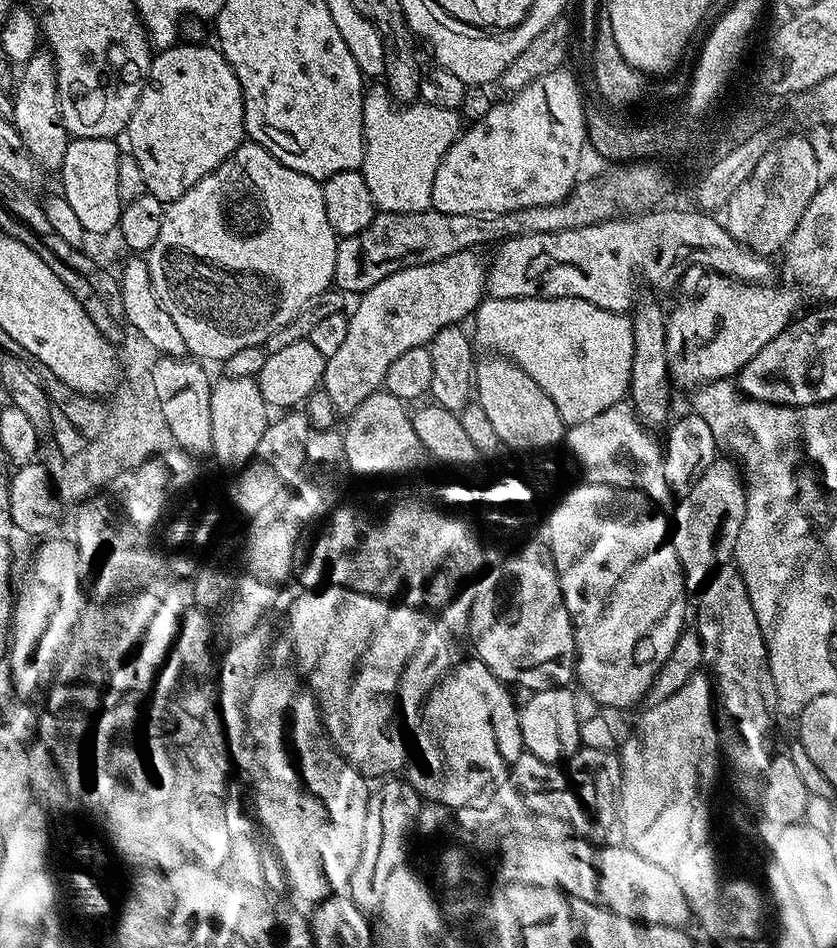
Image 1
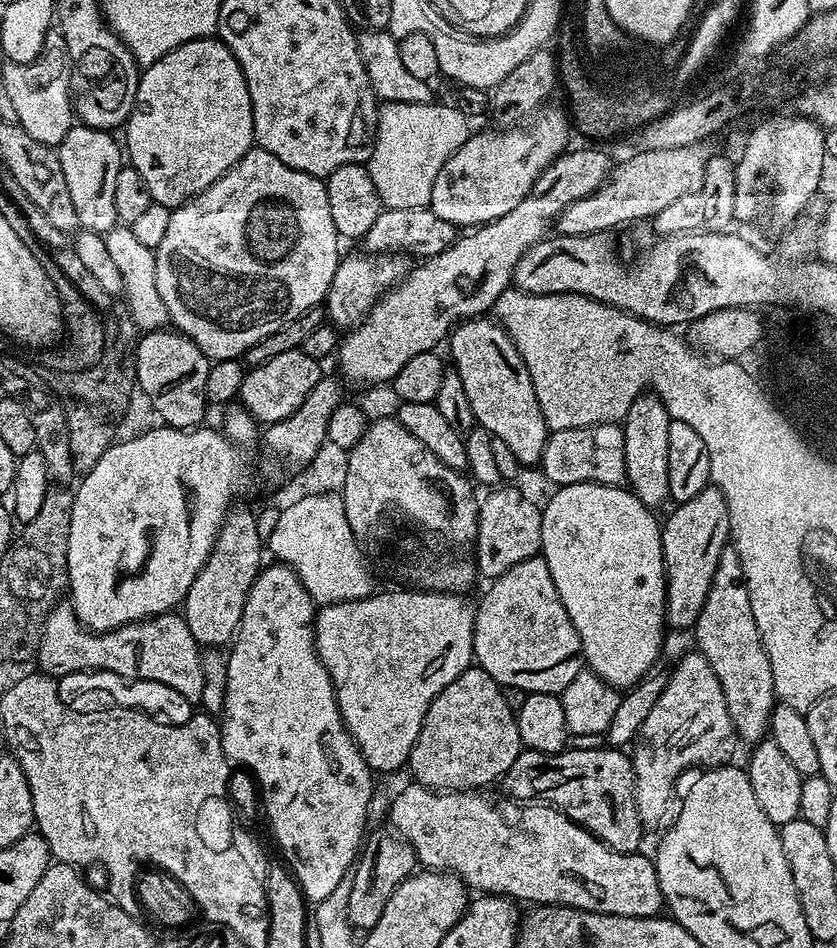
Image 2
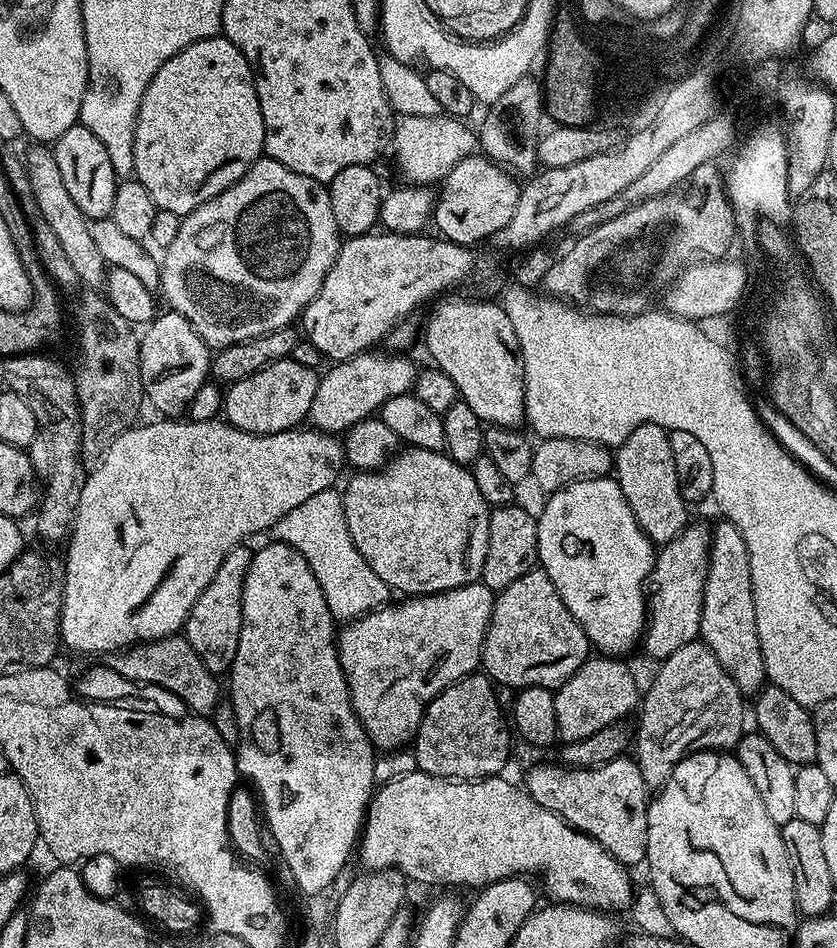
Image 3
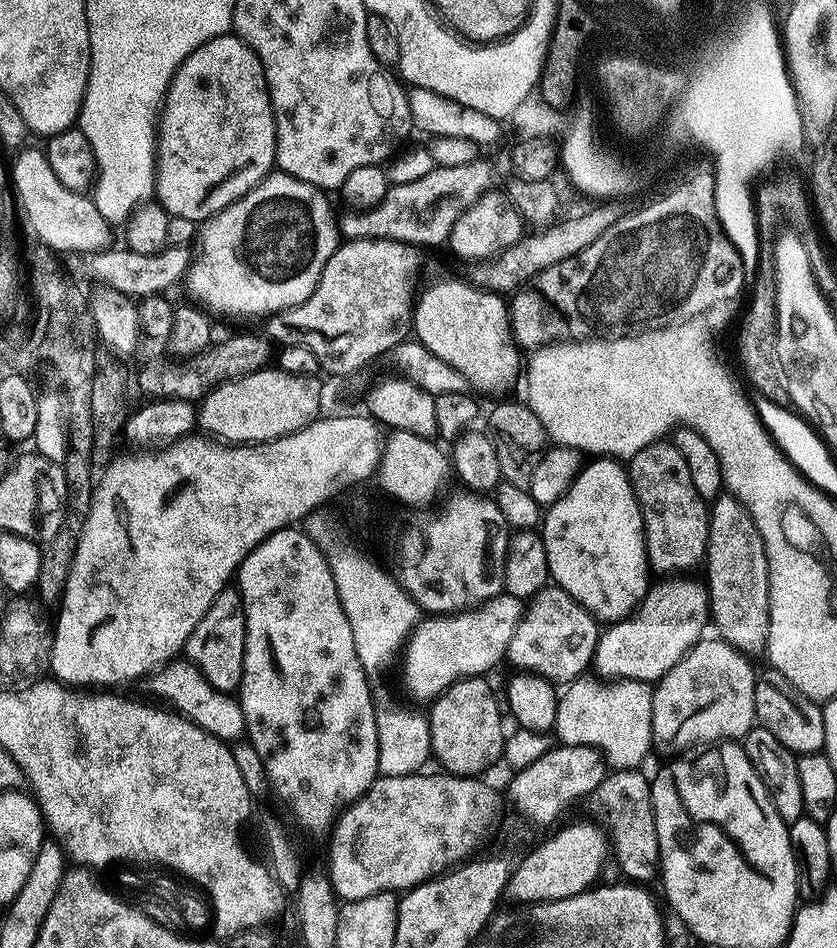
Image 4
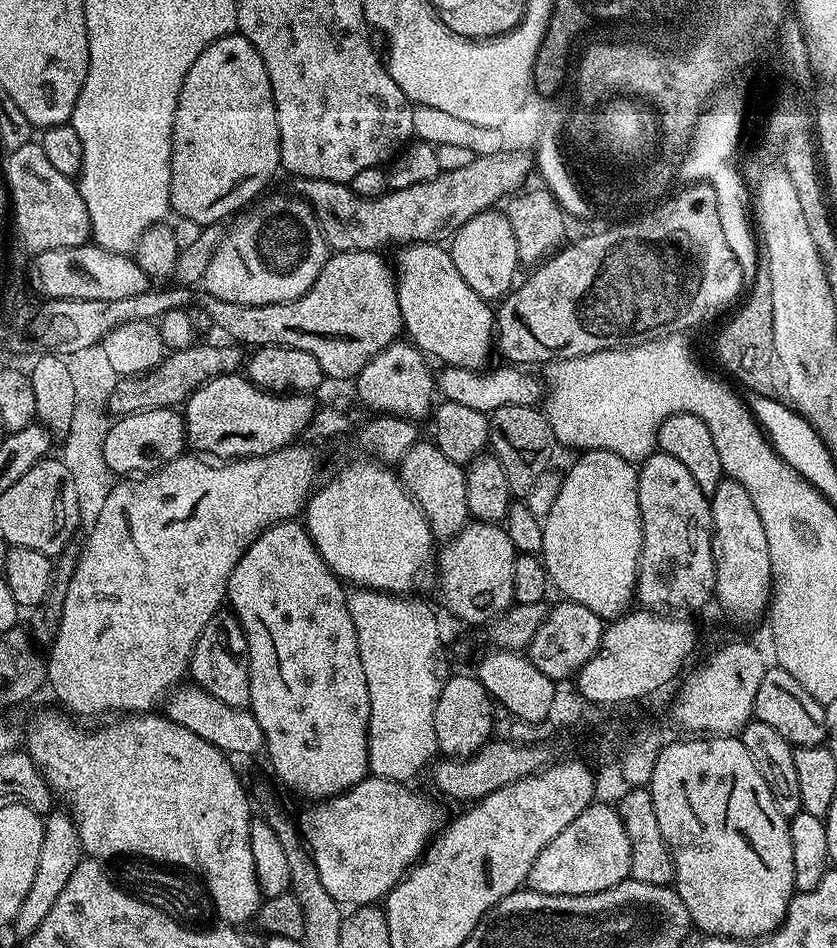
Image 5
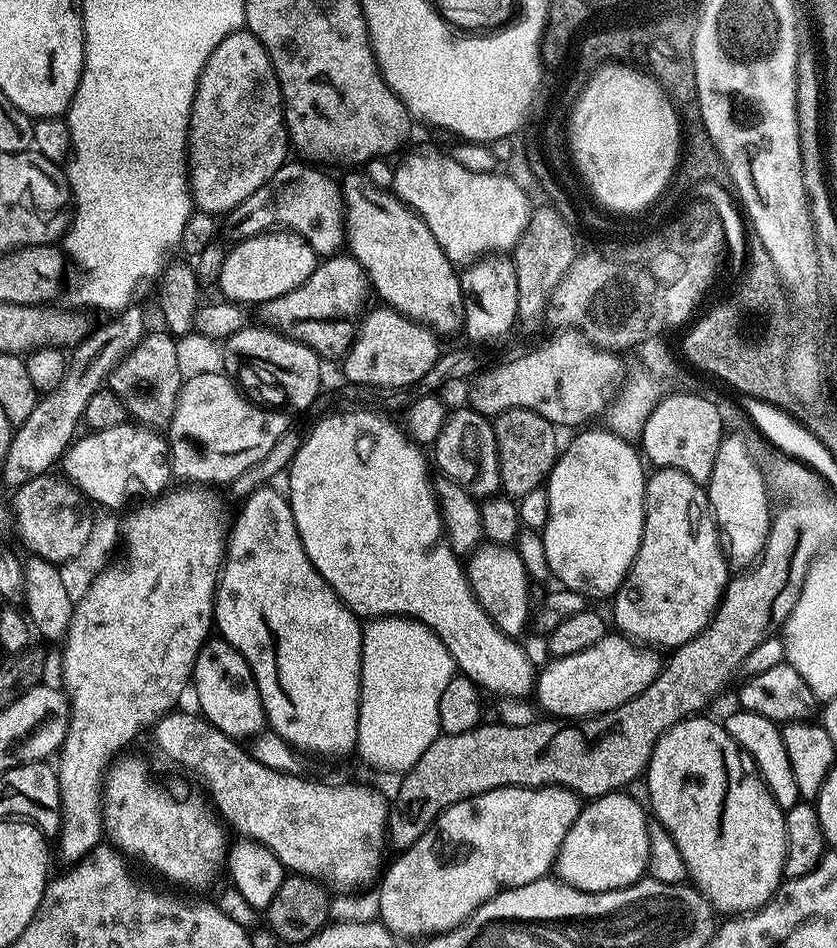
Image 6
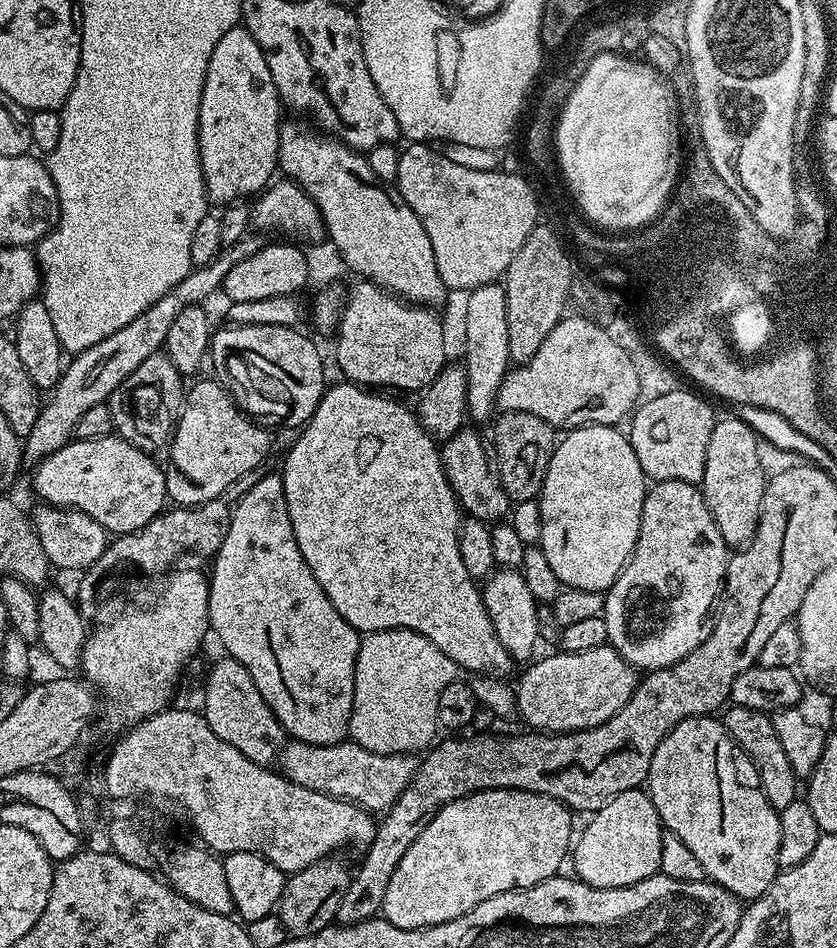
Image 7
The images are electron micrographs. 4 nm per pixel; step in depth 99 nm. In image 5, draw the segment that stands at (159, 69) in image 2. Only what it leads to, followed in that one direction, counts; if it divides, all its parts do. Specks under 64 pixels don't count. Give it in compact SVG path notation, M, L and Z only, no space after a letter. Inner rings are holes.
M229 34L218 38L194 58L194 66L190 66L178 94L172 131L171 211L202 226L219 225L219 220L235 217L239 208L247 209L247 204L271 182L279 168L278 118L266 66L245 36Z

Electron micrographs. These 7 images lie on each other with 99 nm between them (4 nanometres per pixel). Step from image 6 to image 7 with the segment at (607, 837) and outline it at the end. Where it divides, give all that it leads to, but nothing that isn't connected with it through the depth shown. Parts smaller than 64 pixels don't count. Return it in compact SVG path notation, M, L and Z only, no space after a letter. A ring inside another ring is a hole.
M631 788L618 794L609 804L604 804L597 812L587 817L588 825L579 829L570 852L570 864L576 867L575 875L583 884L595 888L625 888L657 875L662 858L662 834L666 830L660 823L660 815L652 797L640 788Z

